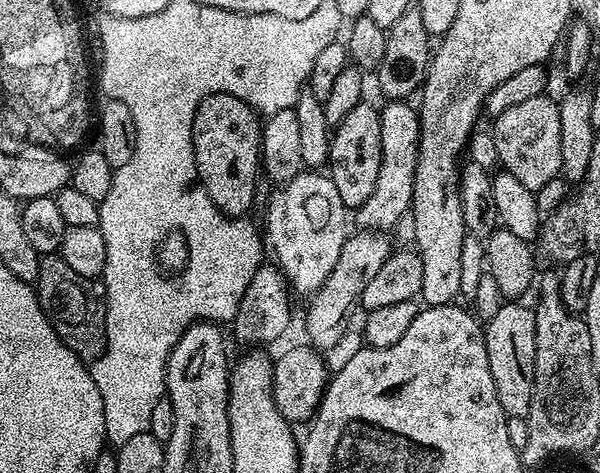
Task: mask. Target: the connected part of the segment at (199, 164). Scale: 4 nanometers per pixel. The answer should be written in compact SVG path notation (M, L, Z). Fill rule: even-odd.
M214 94L196 107L192 123L196 169L210 198L227 216L247 217L256 200L256 179L262 176L262 120L256 115L257 109L242 102L242 98L234 98L230 94Z

